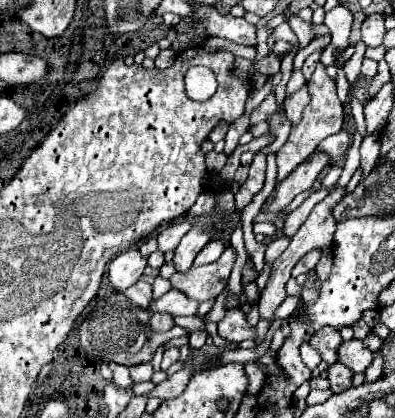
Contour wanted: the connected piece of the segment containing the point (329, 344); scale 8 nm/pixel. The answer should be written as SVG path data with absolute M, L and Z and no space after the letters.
M323 328L323 330L319 330L319 332L311 338L311 346L317 348L317 350L321 352L323 360L329 362L329 364L339 362L339 358L337 358L337 348L339 348L341 342L343 342L343 340L341 340L341 334L339 334L335 328Z

